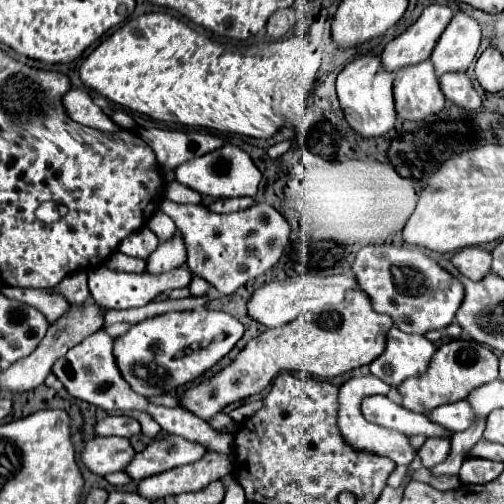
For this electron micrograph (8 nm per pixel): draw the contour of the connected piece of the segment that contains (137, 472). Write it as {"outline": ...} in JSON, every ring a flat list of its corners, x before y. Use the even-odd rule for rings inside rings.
{"outline":[[171,437,171,445,165,447,161,441,151,441,145,451,137,453,135,459,127,465,127,473,141,481,145,477,169,471,173,467,189,465,199,461,205,455,205,447,199,443,189,443,181,437]]}

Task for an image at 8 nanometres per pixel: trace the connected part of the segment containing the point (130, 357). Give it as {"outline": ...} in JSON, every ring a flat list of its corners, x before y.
{"outline":[[225,311,163,313,133,325,115,341,115,359,131,389,145,397,167,395,199,379,243,337,243,323]]}

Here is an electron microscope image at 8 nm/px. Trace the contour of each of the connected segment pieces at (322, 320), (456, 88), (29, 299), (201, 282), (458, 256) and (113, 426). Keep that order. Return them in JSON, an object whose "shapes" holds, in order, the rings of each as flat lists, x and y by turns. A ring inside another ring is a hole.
{"shapes":[[[361,289,349,291,345,301,331,309,321,313,301,313,285,327,263,331,259,337,251,339,229,367,181,395,181,405,197,417,209,421,221,413,225,405,233,403,233,399,245,399,261,393,281,371,327,379,361,365,369,365,385,351,385,335,391,327,393,319,385,313,373,311,371,299,365,297]],[[445,73,443,77,439,77,439,85,445,99,455,103,457,107,463,107,469,111,475,111,481,107,481,97,473,89,473,83,465,73]],[[3,287,1,293,9,299,23,301,35,309,39,309,49,323,55,323,69,311,69,303,63,301,61,295,51,295,47,291,37,291,37,289,17,289,17,287]],[[193,277,189,289,191,289,191,295,193,295,193,297,203,297,203,295,209,293,211,285,205,283,205,279,201,279,201,277]],[[465,247,453,255,453,265,459,269,461,275,469,277,471,281,481,281,485,275,491,273,493,257,487,249,481,247]],[[109,415,103,421,97,421,95,425,97,435,117,435,117,437,133,437,141,433,141,423,137,419,127,417,127,415]]]}

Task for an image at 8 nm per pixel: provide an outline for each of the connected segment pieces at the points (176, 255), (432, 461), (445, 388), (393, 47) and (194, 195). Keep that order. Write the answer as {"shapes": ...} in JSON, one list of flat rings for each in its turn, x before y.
{"shapes":[[[177,233,173,239,169,239,165,243,159,243,159,247,149,255,147,273,161,275,165,271,177,269,177,267,185,265,185,257,187,257,187,251,185,251,183,239]],[[427,439,419,449,423,467,433,467,441,463,441,459,445,459,447,453,449,453,449,439]],[[453,339,437,349,431,359,431,367,413,379,401,383,399,393,403,397,403,407,415,413,429,413,445,403,455,403,467,399,475,387,491,383,497,379,497,357,491,349,471,339]],[[429,5,421,17,399,37,387,43,381,53,381,61,385,69,399,71,407,65,417,65,429,59,437,39,445,31,453,13,445,5]],[[225,145,217,151,211,151,203,157,191,159,191,161,183,163,181,167,177,167,175,181,171,181,167,185,165,197,171,201,177,201,177,203,201,203,201,195,209,195,209,197,255,197,259,181,261,181,261,173,253,165,251,157,235,145]]]}

